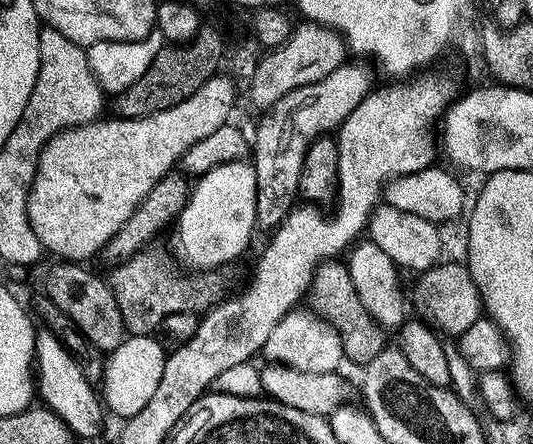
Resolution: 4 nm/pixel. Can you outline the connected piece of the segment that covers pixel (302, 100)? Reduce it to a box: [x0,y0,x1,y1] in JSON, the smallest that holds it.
[253,62,372,230]

